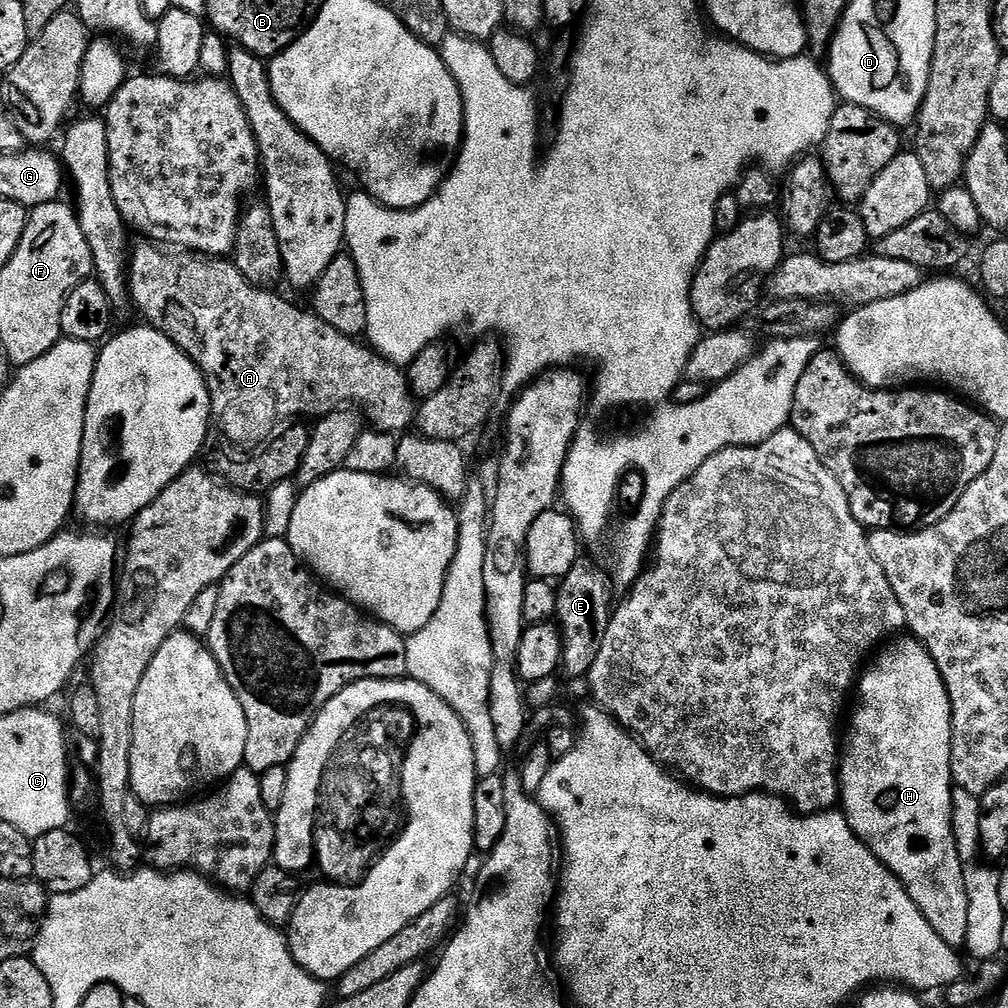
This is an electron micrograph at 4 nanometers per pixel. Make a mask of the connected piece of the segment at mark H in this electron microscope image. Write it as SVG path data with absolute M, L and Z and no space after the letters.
M907 638L908 640L893 639L885 643L883 647L875 653L874 659L863 669L862 675L858 680L858 692L860 697L856 700L856 713L852 716L852 729L848 732L848 745L845 743L840 757L840 798L839 807L842 809L845 818L848 820L850 830L858 839L870 849L879 860L882 861L902 882L906 894L922 910L922 918L934 926L934 934L942 938L952 948L963 949L964 939L968 936L968 911L973 911L974 904L968 901L968 880L964 877L964 864L960 861L960 848L956 845L956 832L952 819L952 771L950 770L950 742L952 741L952 707L950 698L946 694L946 686L942 682L942 674L930 658L930 654L921 646L919 640Z

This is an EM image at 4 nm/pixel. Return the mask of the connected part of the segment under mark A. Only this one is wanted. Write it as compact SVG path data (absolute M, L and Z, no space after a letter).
M144 242L136 253L131 253L128 290L131 303L136 303L137 310L148 319L145 321L165 332L170 342L198 366L210 394L215 427L217 424L225 438L236 444L271 441L304 418L300 416L321 418L345 406L358 406L377 432L402 434L415 423L418 404L401 365L384 359L367 343L334 330L330 322L322 322L315 312L303 312L286 297L279 296L279 291L254 286L242 278L231 259L165 250L155 243Z

